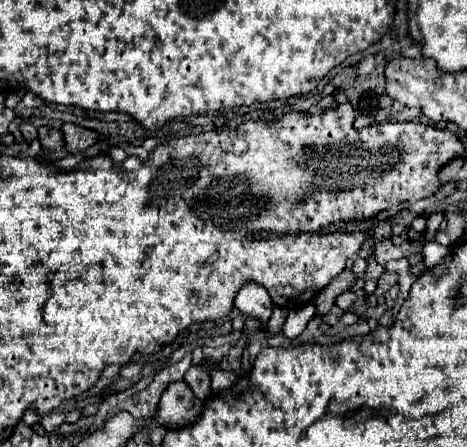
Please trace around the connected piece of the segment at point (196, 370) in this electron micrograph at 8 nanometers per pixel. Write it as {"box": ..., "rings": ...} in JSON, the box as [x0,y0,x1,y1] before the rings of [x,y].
{"box":[183,365,211,399],"rings":[[[197,365],[197,367],[191,367],[187,373],[185,373],[185,379],[183,379],[189,389],[199,397],[199,399],[207,399],[211,395],[211,373],[205,365]]]}

